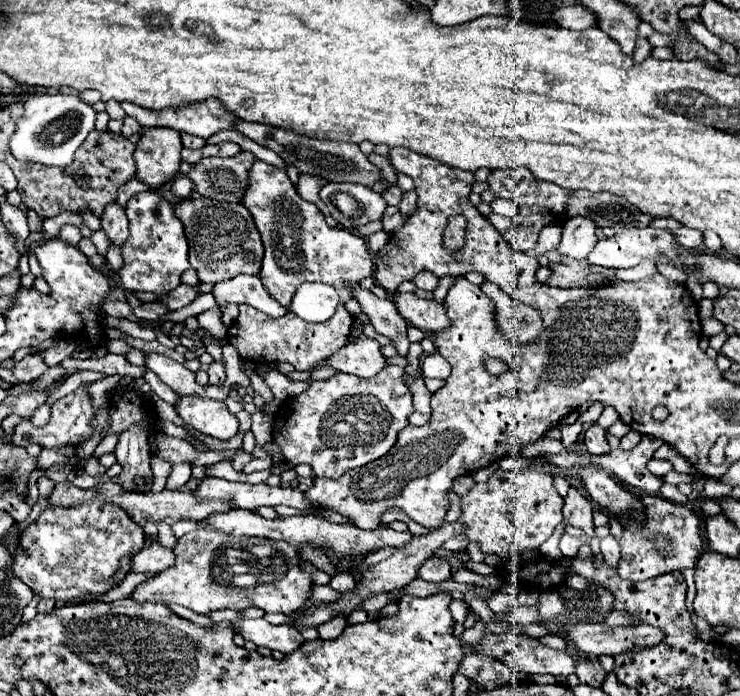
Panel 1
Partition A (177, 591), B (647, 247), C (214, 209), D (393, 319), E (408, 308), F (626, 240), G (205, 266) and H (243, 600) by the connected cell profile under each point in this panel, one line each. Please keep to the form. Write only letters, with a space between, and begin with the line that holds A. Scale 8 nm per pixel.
A H
B F
C G
D
E

